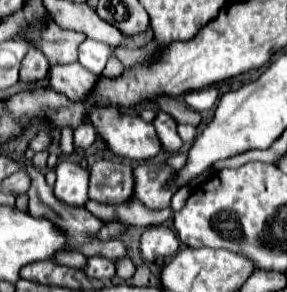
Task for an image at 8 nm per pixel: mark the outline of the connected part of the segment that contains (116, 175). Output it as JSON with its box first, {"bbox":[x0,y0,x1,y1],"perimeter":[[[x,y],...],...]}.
{"bbox":[90,160,132,204],"perimeter":[[[100,160],[90,168],[90,198],[102,204],[122,204],[132,196],[132,168]]]}

